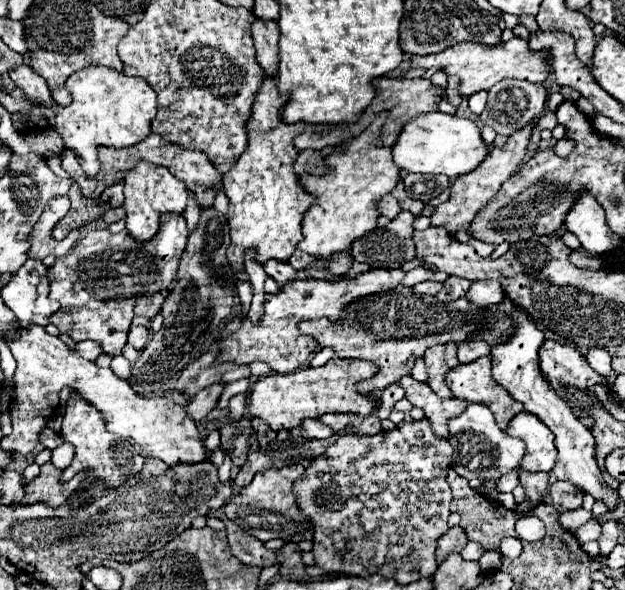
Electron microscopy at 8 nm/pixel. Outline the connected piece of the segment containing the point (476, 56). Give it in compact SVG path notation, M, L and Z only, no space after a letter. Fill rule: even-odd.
M513 37L507 43L497 43L497 45L483 45L483 43L457 43L455 47L449 47L447 51L441 51L437 55L425 55L425 57L411 57L413 67L441 67L447 75L459 75L461 85L459 91L465 97L471 97L475 91L481 89L491 89L495 83L503 79L525 79L525 81L545 81L549 77L549 55L547 51L531 51L527 47L527 41Z

